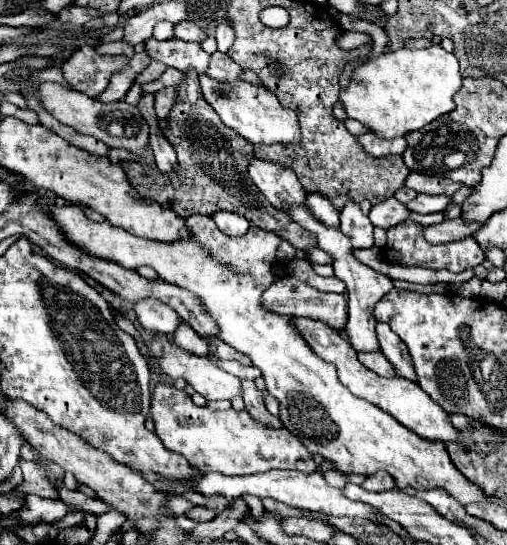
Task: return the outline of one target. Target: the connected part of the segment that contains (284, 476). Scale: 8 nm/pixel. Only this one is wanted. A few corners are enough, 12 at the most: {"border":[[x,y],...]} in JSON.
{"border":[[269,470],[251,476],[205,472],[199,494],[255,494],[277,502],[363,520],[383,518],[349,500],[323,472]]}

